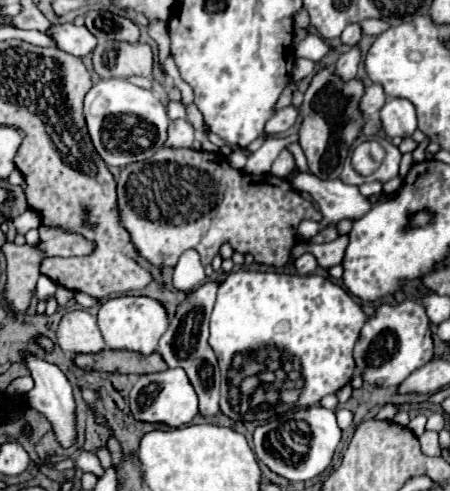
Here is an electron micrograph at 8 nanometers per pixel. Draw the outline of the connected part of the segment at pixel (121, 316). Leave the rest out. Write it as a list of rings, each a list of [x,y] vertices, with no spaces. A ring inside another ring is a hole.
[[[118,296],[100,304],[98,328],[108,348],[122,348],[122,350],[132,350],[132,352],[140,352],[148,356],[156,350],[160,336],[166,332],[168,316],[166,316],[166,308],[154,298]]]

